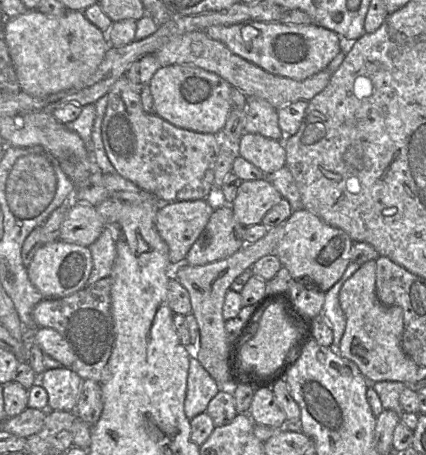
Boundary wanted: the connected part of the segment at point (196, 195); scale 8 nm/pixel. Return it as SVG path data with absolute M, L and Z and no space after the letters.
M120 77L110 88L107 96L108 103L106 107L106 112L102 122L102 139L106 154L109 161L117 171L117 173L124 179L135 184L139 189L148 192L153 195L161 203L176 203L184 201L196 201L205 200L212 193L214 194L214 174L215 174L215 163L219 153L220 139L218 135L197 133L181 128L177 128L165 121L156 114L148 114L144 111L141 103L140 91L142 88L134 87L134 85L125 77Z

